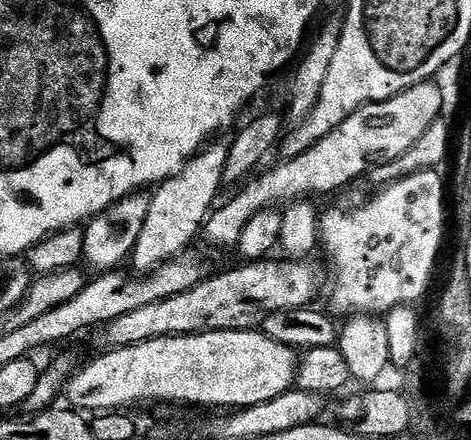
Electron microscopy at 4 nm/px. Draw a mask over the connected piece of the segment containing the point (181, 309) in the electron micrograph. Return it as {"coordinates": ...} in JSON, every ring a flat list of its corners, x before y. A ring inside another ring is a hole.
{"coordinates":[[260,260,239,264,236,270,227,270,224,274,204,277,189,292,181,292,177,296,169,296,169,300,157,300,157,304,145,304,145,308,137,308,137,312,129,312,126,316,117,316,117,320,108,322,102,327,101,334,111,348,136,346,158,338,176,338,182,334,204,334,205,332,225,332,226,330,254,330,267,317,279,310,301,309,310,307,319,294,319,285,324,285,325,276,319,271,314,260]]}

